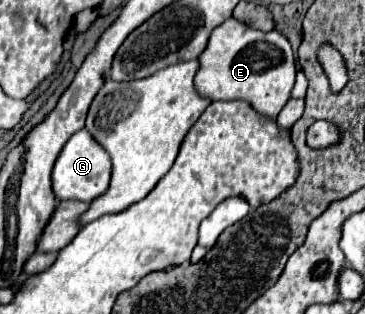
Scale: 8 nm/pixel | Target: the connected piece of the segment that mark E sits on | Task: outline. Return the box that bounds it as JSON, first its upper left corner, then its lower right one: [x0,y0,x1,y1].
[196,18,296,118]

